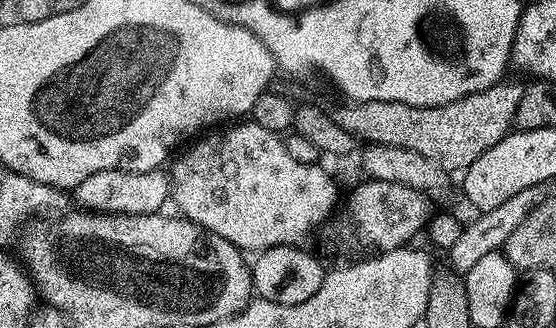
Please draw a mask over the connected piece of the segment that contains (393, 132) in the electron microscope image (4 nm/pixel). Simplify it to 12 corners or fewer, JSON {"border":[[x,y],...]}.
{"border":[[525,85],[442,106],[344,102],[357,141],[463,173],[513,131]]}

